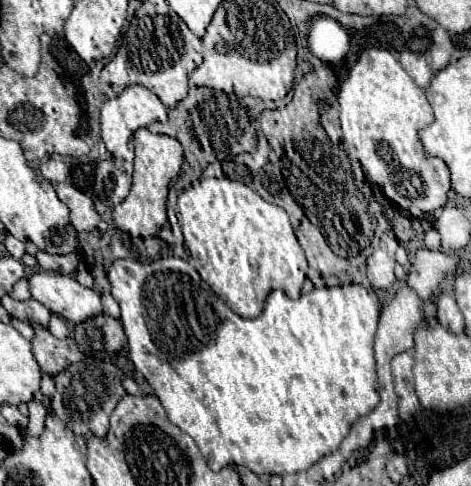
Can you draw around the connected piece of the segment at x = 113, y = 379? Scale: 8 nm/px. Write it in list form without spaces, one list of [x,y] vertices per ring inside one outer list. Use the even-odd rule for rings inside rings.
[[[85,357],[79,363],[69,365],[61,375],[55,377],[55,395],[51,399],[53,413],[75,433],[81,437],[95,435],[105,437],[109,429],[109,417],[121,397],[127,393],[121,385],[121,371],[111,361],[101,361],[93,357]]]

